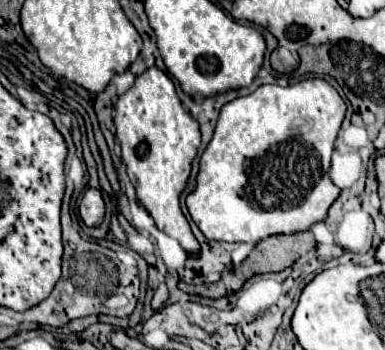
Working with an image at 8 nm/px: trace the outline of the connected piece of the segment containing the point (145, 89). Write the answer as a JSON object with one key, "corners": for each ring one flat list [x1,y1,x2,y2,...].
{"corners":[[150,67,138,75,134,85,116,101,114,125,121,156,128,169,128,177,134,183,138,201,154,217,160,231,174,237,184,251,196,255,200,247,180,211,180,193,188,181,192,159,200,147,200,127,198,121,182,107,170,77,158,67]]}

